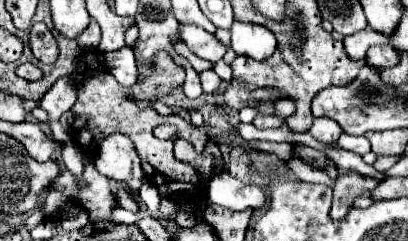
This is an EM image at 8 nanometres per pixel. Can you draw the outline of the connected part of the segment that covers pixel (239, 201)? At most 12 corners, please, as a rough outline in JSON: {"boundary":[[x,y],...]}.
{"boundary":[[229,174],[211,178],[205,198],[229,210],[263,206],[263,190]]}

